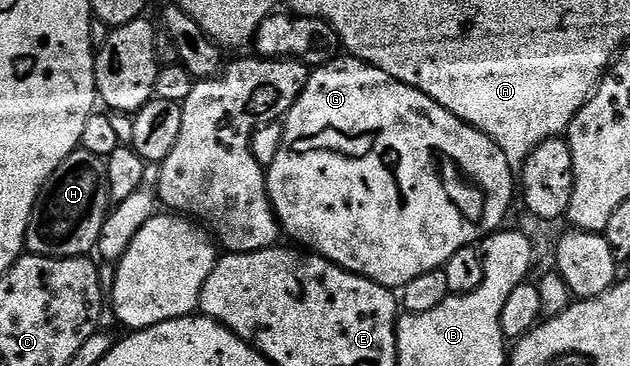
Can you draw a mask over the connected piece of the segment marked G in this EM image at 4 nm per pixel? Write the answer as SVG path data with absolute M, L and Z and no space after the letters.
M337 57L332 59L326 66L315 68L308 76L306 89L302 89L298 101L294 101L294 105L284 116L282 126L284 126L284 136L280 139L280 148L277 149L276 156L272 159L272 164L267 164L266 174L268 177L268 196L272 202L273 209L276 211L276 219L280 222L283 234L285 236L289 235L293 239L293 241L291 240L293 244L320 255L331 263L337 263L338 266L345 267L348 271L353 271L355 275L366 277L370 281L389 289L402 289L410 281L414 281L414 277L422 277L422 273L441 270L444 264L450 261L450 257L454 257L454 253L458 253L458 249L479 244L487 239L493 231L499 231L505 226L504 218L507 217L508 210L512 207L512 171L514 171L514 165L508 160L506 153L502 153L502 149L498 149L496 142L490 137L486 137L486 133L482 133L477 127L471 127L454 113L442 109L442 105L438 105L438 101L434 101L426 93L422 93L418 89L414 89L410 85L390 77L390 73L382 73L382 69L374 69L374 65L370 65L366 61L351 57Z

